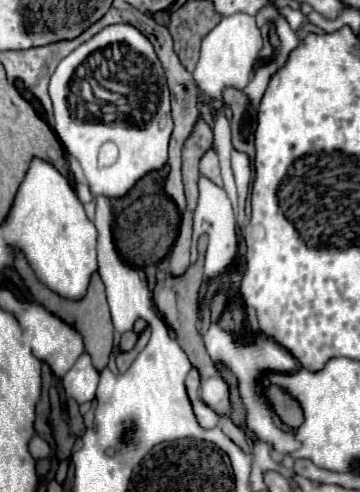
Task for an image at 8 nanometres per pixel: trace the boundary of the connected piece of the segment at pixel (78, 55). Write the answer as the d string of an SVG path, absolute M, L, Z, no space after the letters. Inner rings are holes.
M111 24L107 28L103 28L99 34L95 34L89 42L81 44L77 50L73 50L69 56L65 56L57 68L77 68L79 62L83 62L89 54L93 54L95 50L101 50L101 48L113 48L113 62L119 64L119 82L123 86L127 86L127 102L133 110L139 110L139 118L133 120L133 122L85 122L85 120L77 120L73 118L71 114L71 104L69 104L69 86L55 86L55 80L53 80L53 86L49 86L49 94L51 94L51 100L53 100L53 112L55 112L55 132L59 136L59 140L63 142L63 146L67 148L67 152L71 156L75 156L83 168L83 174L89 182L89 188L95 196L103 194L103 196L109 196L109 198L119 198L123 194L127 194L131 190L131 186L147 172L151 170L159 170L161 166L165 166L167 162L167 144L169 144L169 136L171 136L171 130L173 130L173 120L171 120L171 114L169 114L169 88L167 88L167 80L163 76L163 68L161 68L161 62L153 50L153 44L149 42L147 36L143 36L135 26L131 24ZM121 50L131 50L131 54L139 54L141 62L133 62L133 60L127 60L125 54L121 54ZM111 142L115 148L117 148L117 156L115 160L103 164L101 162L101 150L103 146Z

